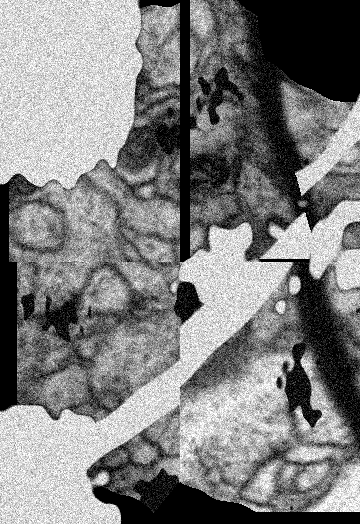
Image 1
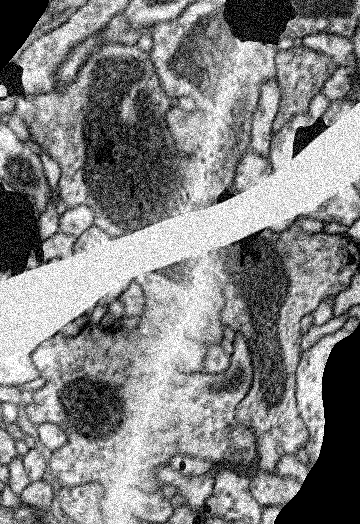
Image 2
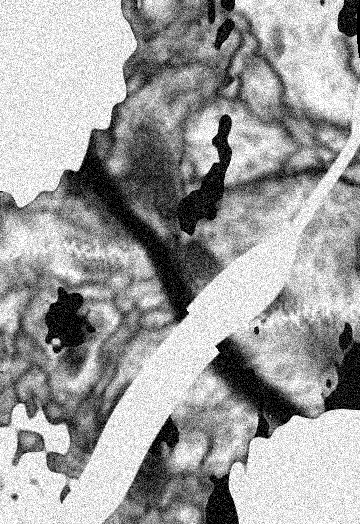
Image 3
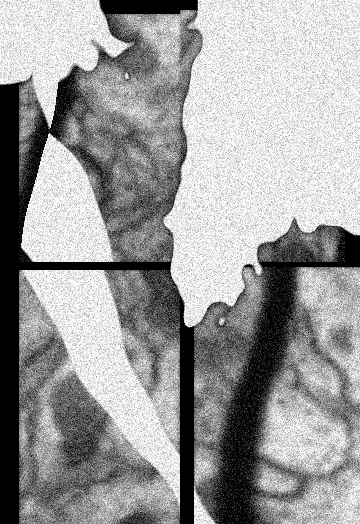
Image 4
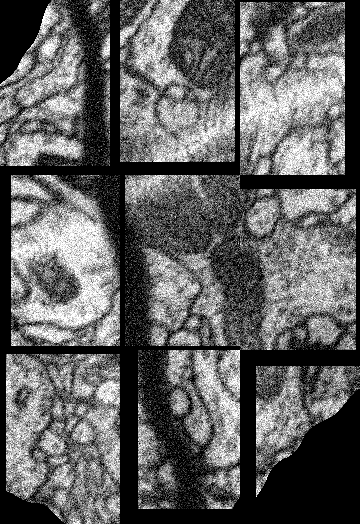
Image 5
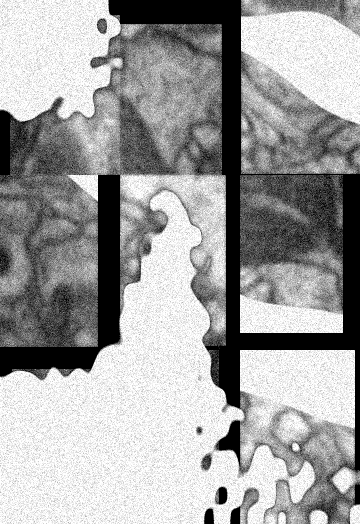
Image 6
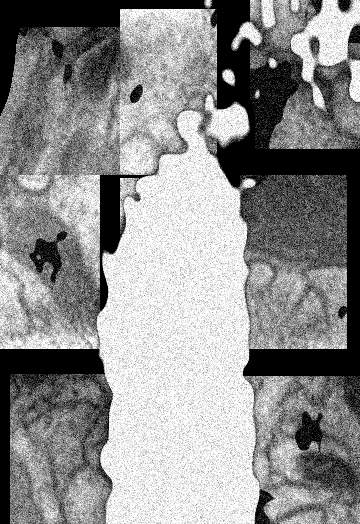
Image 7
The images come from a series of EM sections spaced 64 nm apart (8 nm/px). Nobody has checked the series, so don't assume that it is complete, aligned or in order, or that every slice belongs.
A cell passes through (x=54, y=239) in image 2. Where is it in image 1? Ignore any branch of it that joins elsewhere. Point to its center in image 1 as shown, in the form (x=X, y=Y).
(x=134, y=146)

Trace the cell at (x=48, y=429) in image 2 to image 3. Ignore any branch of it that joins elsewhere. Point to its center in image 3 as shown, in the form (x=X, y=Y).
(x=188, y=453)

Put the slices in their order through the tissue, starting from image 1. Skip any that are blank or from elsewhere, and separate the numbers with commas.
1, 4, 3, 6, 5, 7, 2

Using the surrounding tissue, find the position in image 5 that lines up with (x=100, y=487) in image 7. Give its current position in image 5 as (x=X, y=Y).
(x=318, y=156)

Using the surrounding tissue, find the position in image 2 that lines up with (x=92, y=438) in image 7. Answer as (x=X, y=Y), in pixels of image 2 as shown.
(x=322, y=90)

